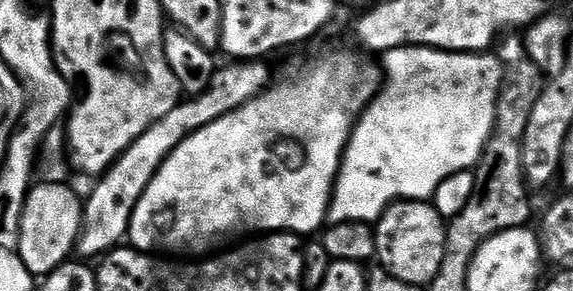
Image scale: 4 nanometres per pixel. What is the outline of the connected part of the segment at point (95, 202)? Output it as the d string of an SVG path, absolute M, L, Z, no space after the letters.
M231 61L228 62L228 67L220 66L215 72L213 81L200 95L184 98L176 107L169 109L169 113L165 113L165 117L161 117L161 121L157 121L149 129L145 129L145 133L141 133L141 137L137 137L121 152L114 165L96 182L99 184L92 189L91 196L86 196L83 205L83 227L79 230L77 244L78 254L83 254L84 256L80 256L84 260L91 261L94 255L96 257L106 255L108 251L116 250L128 238L131 229L131 218L137 209L137 201L141 201L149 181L153 181L153 177L158 173L159 166L171 156L173 149L177 149L177 145L181 145L181 141L185 141L197 129L205 129L205 125L233 113L241 105L257 98L261 92L272 86L271 67L267 63L270 62Z

